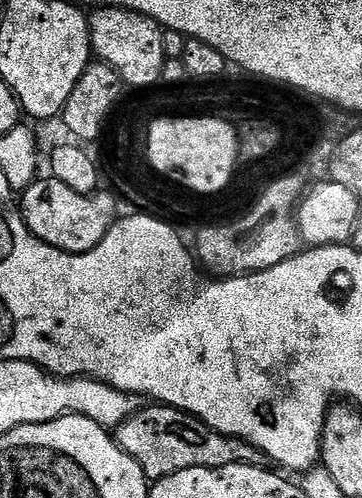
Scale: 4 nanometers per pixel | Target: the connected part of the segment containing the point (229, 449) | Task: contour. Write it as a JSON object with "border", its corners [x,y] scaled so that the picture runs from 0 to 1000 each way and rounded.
{"border":[[[461,815],[420,817],[431,819],[378,825],[373,835],[331,851],[315,867],[315,882],[331,902],[359,912],[381,936],[392,936],[412,966],[428,968],[528,940],[622,940],[649,932],[724,940],[743,930],[740,914],[713,906],[699,892],[660,884],[652,876],[613,871],[522,827]]]}

